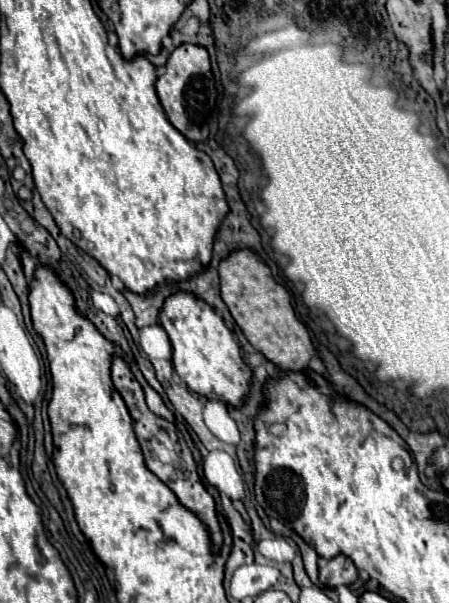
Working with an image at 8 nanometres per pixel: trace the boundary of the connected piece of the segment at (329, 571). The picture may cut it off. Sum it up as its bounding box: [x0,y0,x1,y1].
[320,555,358,587]

